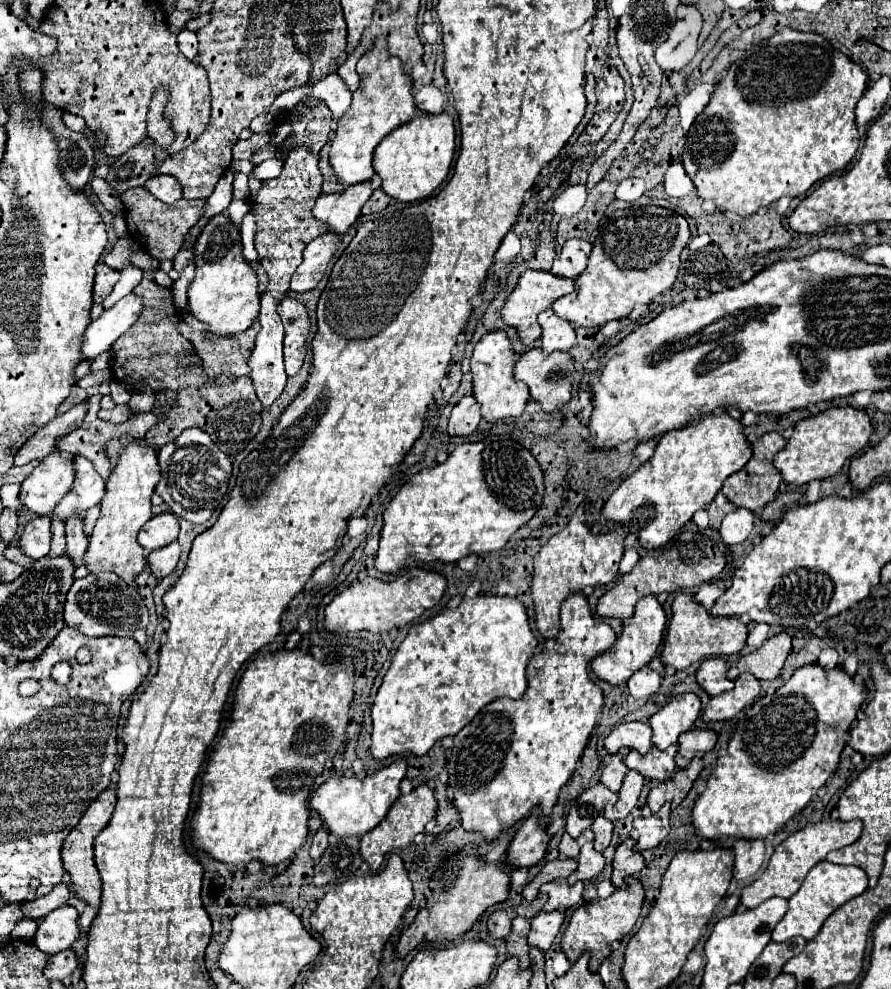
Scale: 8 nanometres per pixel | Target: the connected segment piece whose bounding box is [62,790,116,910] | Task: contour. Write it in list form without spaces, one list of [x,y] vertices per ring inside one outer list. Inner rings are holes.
[[[104,790],[92,804],[90,810],[86,810],[86,814],[80,818],[78,826],[66,836],[64,848],[62,848],[62,862],[64,862],[64,870],[70,874],[72,880],[72,892],[76,898],[84,900],[88,906],[92,906],[94,910],[100,908],[100,874],[94,862],[94,838],[108,826],[112,814],[116,808],[116,794],[112,790]]]

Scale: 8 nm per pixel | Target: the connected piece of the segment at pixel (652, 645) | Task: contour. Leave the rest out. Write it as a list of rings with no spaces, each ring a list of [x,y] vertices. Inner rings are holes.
[[[646,596],[638,602],[636,612],[632,618],[624,622],[624,632],[612,646],[612,650],[606,650],[592,662],[592,672],[600,678],[606,680],[614,686],[624,684],[636,670],[646,666],[658,652],[658,646],[662,644],[664,638],[664,628],[666,628],[666,612],[662,604],[656,600],[656,596]]]

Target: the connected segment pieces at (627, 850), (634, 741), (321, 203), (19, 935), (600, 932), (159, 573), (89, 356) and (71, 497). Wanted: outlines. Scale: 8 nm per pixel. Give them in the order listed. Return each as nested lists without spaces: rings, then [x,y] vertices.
[[[620,844],[616,848],[612,866],[614,866],[614,870],[620,870],[626,876],[630,876],[630,874],[638,874],[644,868],[644,858],[642,858],[640,852],[630,848],[628,844]]]
[[[624,722],[616,726],[610,736],[606,736],[604,746],[610,754],[618,752],[622,746],[634,748],[640,754],[646,754],[652,748],[652,728],[644,722]]]
[[[370,182],[350,186],[350,190],[344,190],[340,194],[322,194],[312,210],[314,218],[318,222],[324,222],[328,232],[344,234],[360,216],[362,206],[372,194]]]
[[[22,919],[11,932],[11,938],[13,940],[30,940],[34,937],[37,928],[38,924],[35,921]]]
[[[628,878],[628,888],[616,890],[606,900],[592,900],[578,906],[562,934],[562,950],[570,962],[576,962],[584,950],[590,952],[590,970],[598,972],[598,966],[612,952],[612,942],[622,940],[636,924],[644,902],[644,886],[638,878]]]
[[[172,542],[170,546],[164,546],[164,548],[158,548],[158,550],[150,552],[146,560],[150,564],[152,574],[160,580],[160,578],[174,572],[174,568],[178,564],[178,558],[180,558],[180,544]]]
[[[128,294],[118,300],[112,308],[104,310],[104,314],[92,320],[84,334],[82,344],[82,360],[94,360],[96,356],[108,352],[112,344],[136,322],[142,312],[142,298]]]
[[[76,456],[76,480],[74,486],[70,490],[70,494],[66,494],[60,504],[52,510],[52,516],[60,518],[62,522],[66,522],[72,516],[80,516],[86,518],[86,512],[94,506],[98,506],[106,494],[104,488],[104,480],[100,478],[100,474],[94,470],[92,462]]]

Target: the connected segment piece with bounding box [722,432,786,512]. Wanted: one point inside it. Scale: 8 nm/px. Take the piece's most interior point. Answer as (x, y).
(755, 485)

